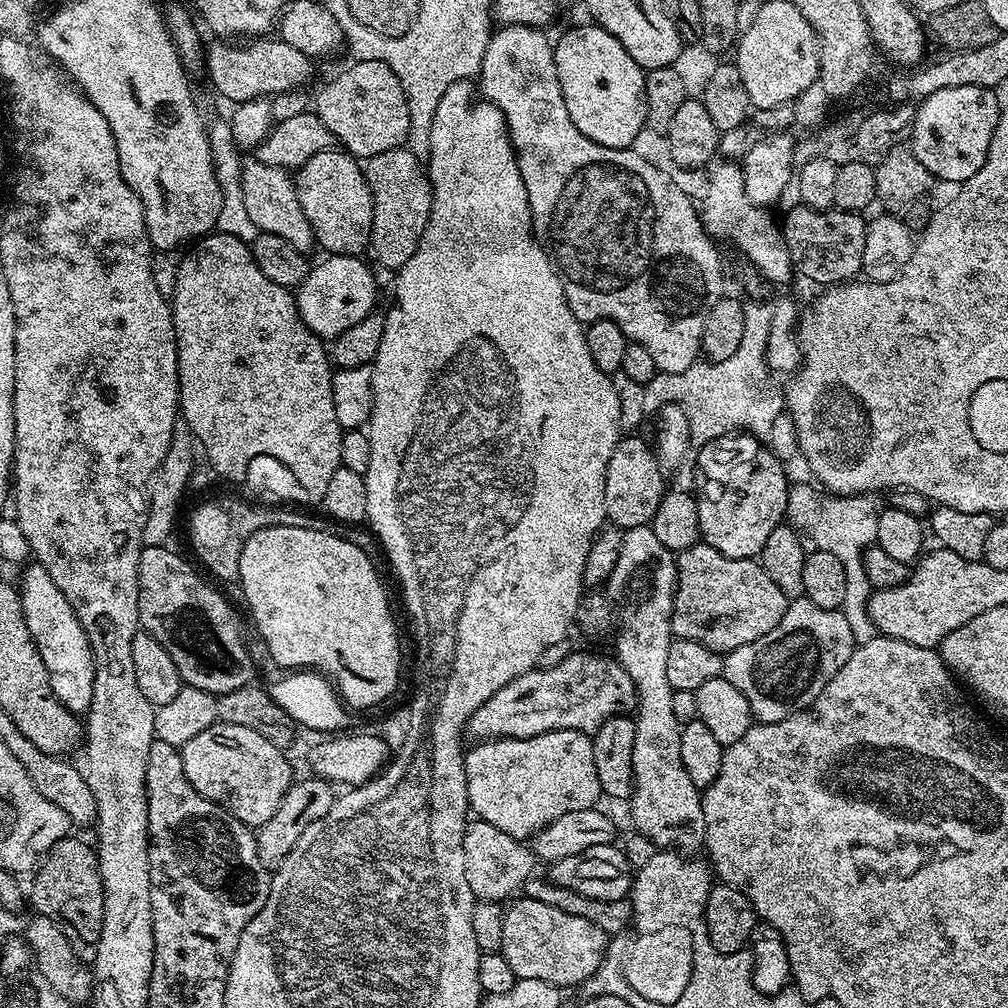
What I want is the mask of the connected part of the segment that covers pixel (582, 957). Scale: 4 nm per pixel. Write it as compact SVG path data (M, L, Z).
M516 898L504 910L499 952L510 962L510 970L514 970L518 980L542 978L542 982L567 990L571 984L583 985L598 970L609 943L608 935L586 918L566 914L566 910L558 910L546 902Z

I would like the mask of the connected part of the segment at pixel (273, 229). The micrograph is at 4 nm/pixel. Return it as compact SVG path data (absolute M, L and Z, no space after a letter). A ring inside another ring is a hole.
M258 159L245 163L242 170L242 199L246 214L250 214L257 230L278 234L278 238L286 238L294 250L305 254L317 247L316 235L306 218L306 210L302 210L302 202L298 202L296 181L289 169L266 166Z

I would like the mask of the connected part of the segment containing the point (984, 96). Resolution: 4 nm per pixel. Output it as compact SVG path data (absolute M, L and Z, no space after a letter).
M950 86L919 101L910 147L937 181L949 180L952 186L959 186L982 170L1002 107L996 95L991 88Z

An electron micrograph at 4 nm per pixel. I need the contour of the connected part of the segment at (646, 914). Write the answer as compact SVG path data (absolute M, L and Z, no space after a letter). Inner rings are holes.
M658 850L654 854L654 858L650 858L650 862L646 862L646 866L642 866L641 868L635 869L634 879L632 881L632 891L630 893L630 899L632 902L632 914L634 917L634 928L637 933L646 933L652 932L656 930L665 929L670 926L682 926L689 927L703 917L704 907L706 906L706 902L708 901L708 895L710 894L710 890L712 889L714 883L714 869L709 863L707 859L702 858L702 860L696 860L700 858L693 858L688 854L681 854L675 850Z

